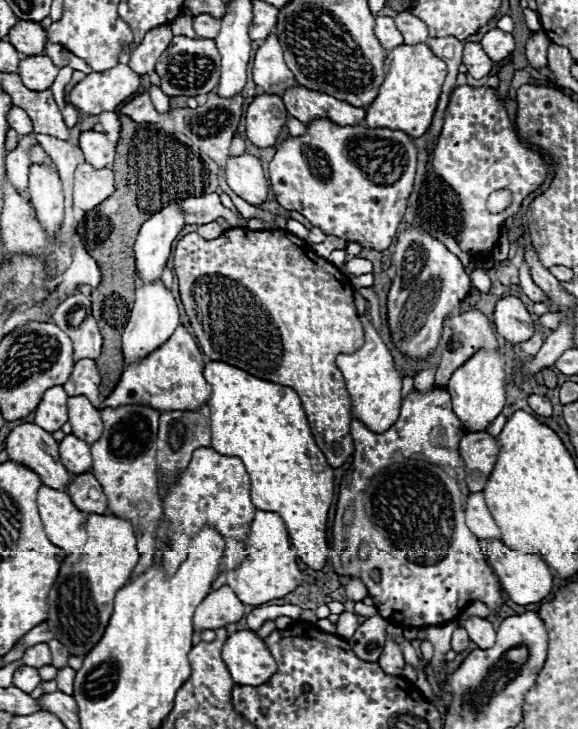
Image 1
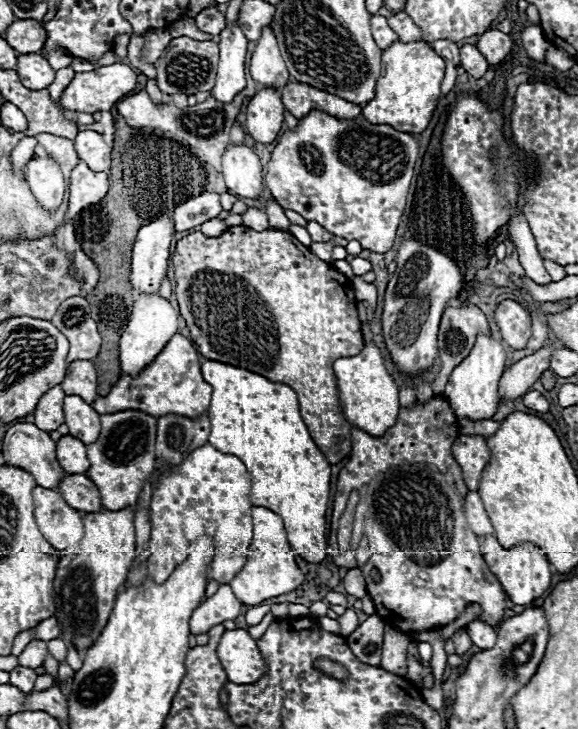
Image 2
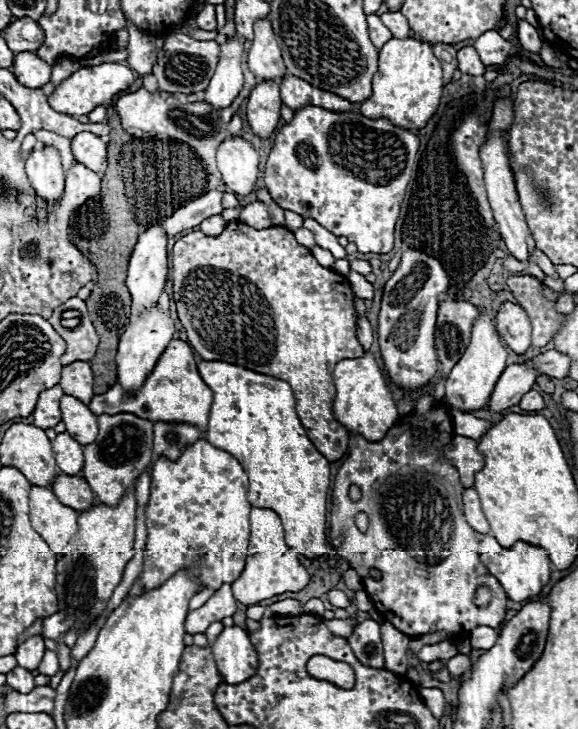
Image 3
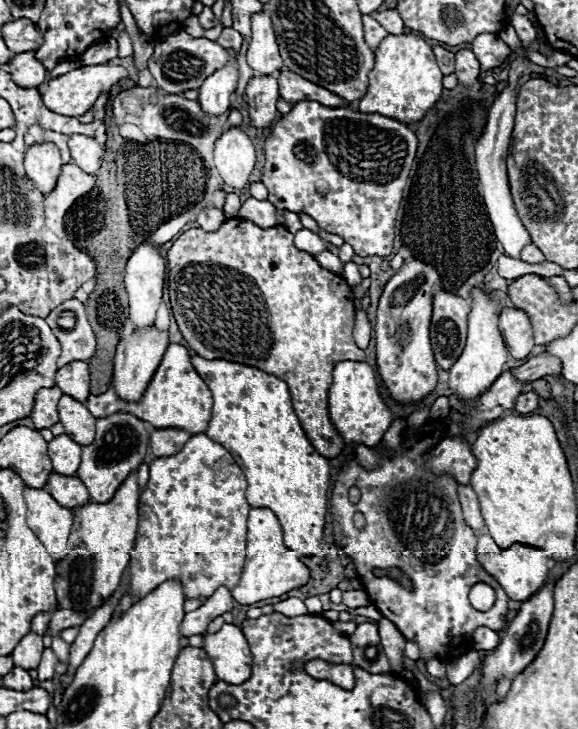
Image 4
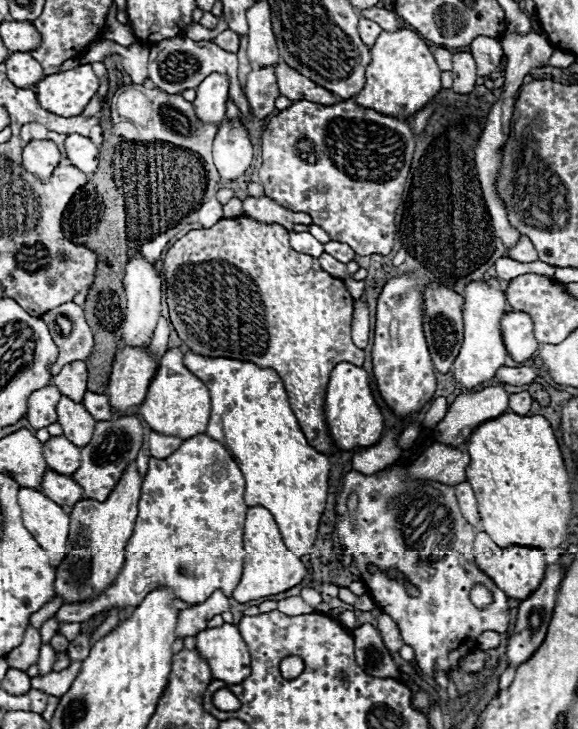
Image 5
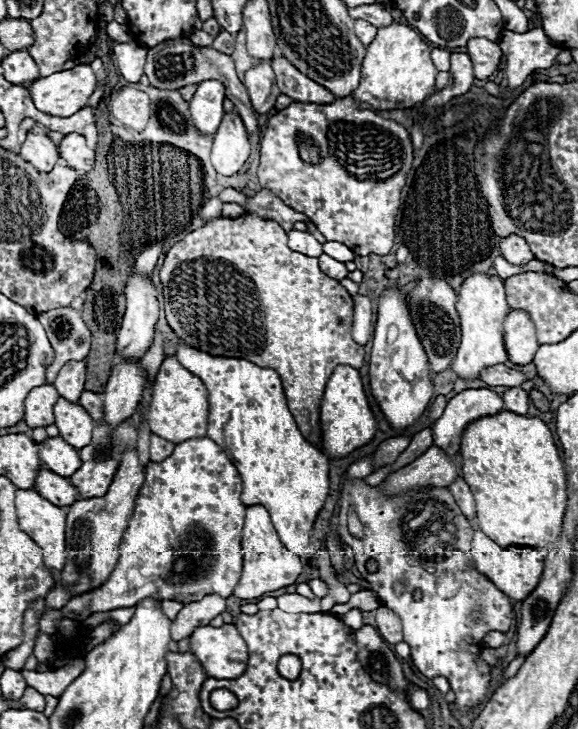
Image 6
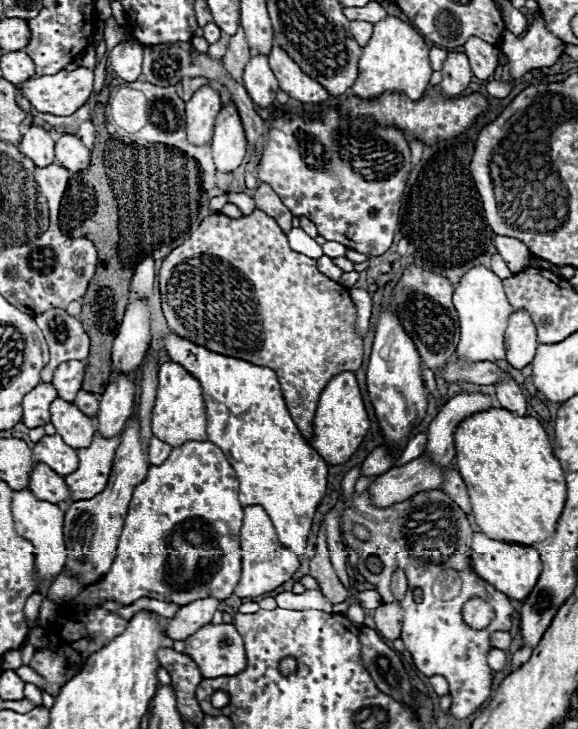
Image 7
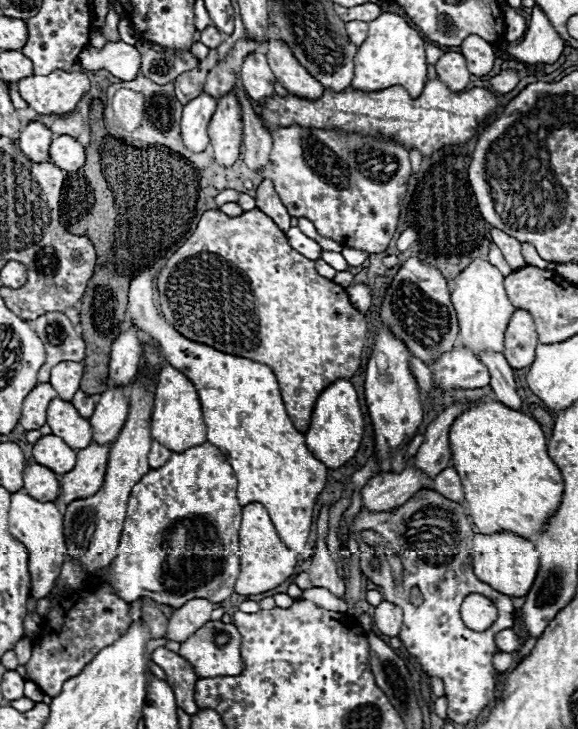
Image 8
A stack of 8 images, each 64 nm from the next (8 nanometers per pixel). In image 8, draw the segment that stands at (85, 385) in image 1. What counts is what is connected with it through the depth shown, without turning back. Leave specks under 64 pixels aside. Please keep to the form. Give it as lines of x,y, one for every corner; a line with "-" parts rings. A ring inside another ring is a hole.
60,362
58,366
52,368
52,378
50,384
58,390
58,396
62,400
72,400
76,390
80,388
82,380
82,362

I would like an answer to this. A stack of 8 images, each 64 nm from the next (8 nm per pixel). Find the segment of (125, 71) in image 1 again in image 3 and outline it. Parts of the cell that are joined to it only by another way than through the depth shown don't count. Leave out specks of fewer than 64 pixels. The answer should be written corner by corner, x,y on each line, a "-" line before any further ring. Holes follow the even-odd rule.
100,64
100,66
90,66
84,70
74,72
70,78
66,78
48,98
50,106
58,112
76,116
76,114
90,114
94,108
98,106
108,106
112,104
114,96
118,96
120,92
128,90
130,84
134,82
134,72
128,66
122,64

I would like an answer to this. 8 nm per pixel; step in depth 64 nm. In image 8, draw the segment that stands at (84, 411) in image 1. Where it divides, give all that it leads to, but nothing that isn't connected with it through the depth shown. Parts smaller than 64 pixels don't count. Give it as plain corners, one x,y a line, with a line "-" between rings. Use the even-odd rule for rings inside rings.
54,398
48,406
48,424
52,434
60,436
70,448
86,448
92,442
92,426
80,412
62,398

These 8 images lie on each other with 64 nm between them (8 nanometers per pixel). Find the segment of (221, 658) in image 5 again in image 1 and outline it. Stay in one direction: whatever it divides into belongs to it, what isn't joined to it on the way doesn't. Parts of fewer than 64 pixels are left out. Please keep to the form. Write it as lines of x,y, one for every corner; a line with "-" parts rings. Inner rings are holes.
254,630
232,634
222,648
222,658
240,686
260,686
278,670
268,646

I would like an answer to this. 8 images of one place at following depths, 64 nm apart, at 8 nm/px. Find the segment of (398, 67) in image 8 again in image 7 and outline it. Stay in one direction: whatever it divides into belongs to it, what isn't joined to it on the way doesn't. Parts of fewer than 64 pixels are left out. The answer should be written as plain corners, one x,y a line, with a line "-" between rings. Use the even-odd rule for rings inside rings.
388,16
386,20
374,24
374,34
370,42
362,48
362,56
358,62
358,80
352,88
352,94
358,98
374,100
384,92
400,92
410,100
420,100
424,92
430,88
432,66
428,60
428,44
424,38
400,18

